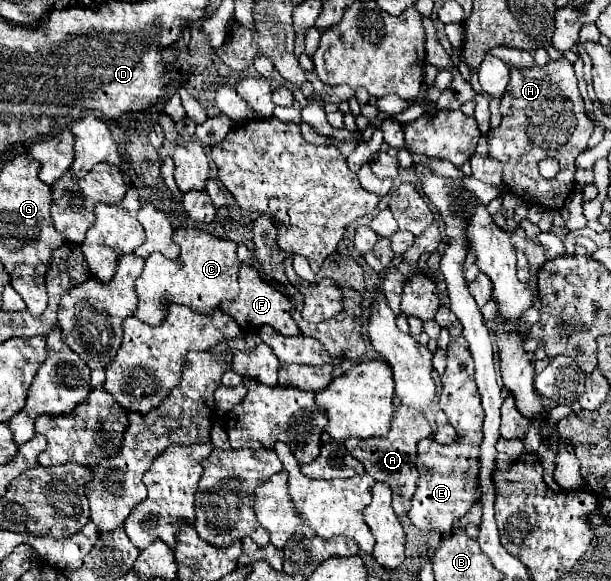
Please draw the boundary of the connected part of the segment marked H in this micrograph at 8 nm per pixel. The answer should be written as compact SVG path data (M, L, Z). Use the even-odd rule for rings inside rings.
M562 56L560 60L548 62L544 68L512 68L510 82L500 100L500 114L502 124L488 132L488 156L502 162L506 188L524 202L548 210L560 210L574 190L576 154L586 150L594 132L592 120L584 110L574 66ZM548 156L558 160L562 166L558 176L552 180L538 174L538 162Z

